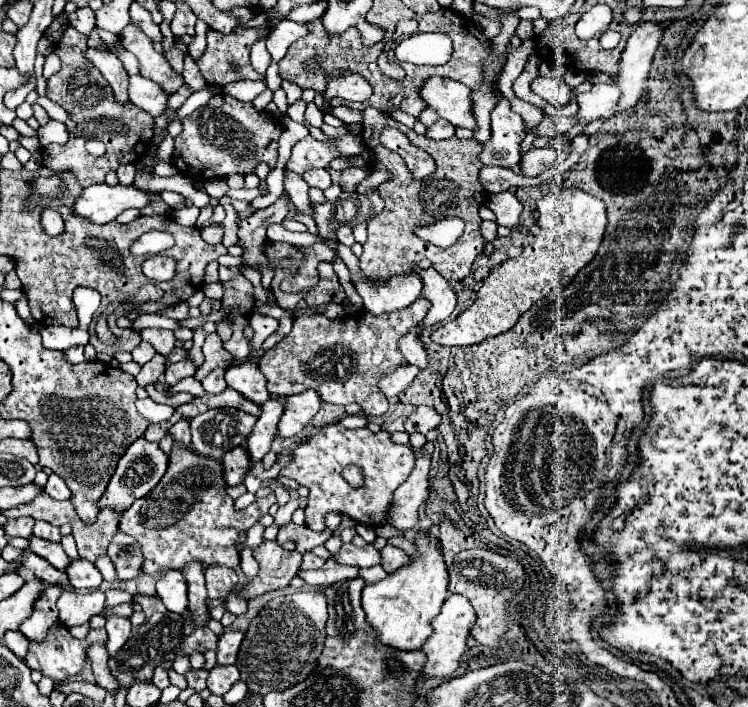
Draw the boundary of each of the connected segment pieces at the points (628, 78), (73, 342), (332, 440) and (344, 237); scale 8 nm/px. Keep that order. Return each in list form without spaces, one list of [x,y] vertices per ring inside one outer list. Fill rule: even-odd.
[[[642,22],[630,34],[626,50],[620,58],[620,72],[618,76],[614,76],[618,88],[622,90],[622,98],[620,98],[622,110],[636,106],[636,102],[640,100],[664,30],[666,28],[662,24]]]
[[[42,326],[42,344],[50,350],[68,350],[72,346],[88,344],[88,330],[84,328],[66,328],[66,326]]]
[[[328,424],[294,448],[294,460],[286,468],[282,468],[282,476],[296,480],[310,490],[306,506],[308,528],[318,532],[326,530],[324,516],[328,512],[344,514],[358,524],[378,528],[386,524],[394,490],[410,476],[414,464],[414,450],[410,446],[392,444],[386,430],[374,434],[368,428],[348,430],[340,424]],[[346,466],[358,466],[364,472],[364,484],[360,488],[354,488],[344,480],[342,470]]]
[[[340,226],[340,228],[336,228],[336,238],[338,238],[338,242],[342,242],[344,246],[352,246],[356,240],[354,240],[354,234],[352,234],[352,228],[350,226]]]

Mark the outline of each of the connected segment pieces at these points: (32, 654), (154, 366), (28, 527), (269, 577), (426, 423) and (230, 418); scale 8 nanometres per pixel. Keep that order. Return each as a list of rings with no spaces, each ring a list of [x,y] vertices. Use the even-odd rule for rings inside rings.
[[[56,622],[48,630],[48,638],[40,644],[30,644],[26,664],[32,670],[40,670],[44,676],[50,676],[54,682],[64,682],[76,676],[86,660],[88,646],[94,644],[92,636],[100,636],[100,642],[106,642],[106,630],[90,630],[84,640],[76,640],[64,624]]]
[[[156,354],[148,364],[142,366],[140,374],[136,376],[136,382],[142,388],[146,388],[148,384],[156,386],[160,382],[160,378],[164,376],[164,372],[166,372],[166,358],[162,354]]]
[[[10,518],[4,524],[4,532],[8,536],[20,536],[20,538],[30,538],[32,536],[32,526],[34,526],[34,518]]]
[[[276,540],[262,542],[254,550],[254,558],[260,564],[260,572],[254,580],[248,580],[244,590],[240,590],[246,600],[288,586],[302,566],[302,554],[298,550],[284,550]]]
[[[418,406],[404,422],[404,428],[408,434],[420,432],[420,434],[428,434],[432,428],[438,428],[442,416],[438,414],[436,408],[432,406]]]
[[[210,408],[192,418],[192,450],[222,458],[228,450],[248,440],[256,420],[256,416],[238,408]]]

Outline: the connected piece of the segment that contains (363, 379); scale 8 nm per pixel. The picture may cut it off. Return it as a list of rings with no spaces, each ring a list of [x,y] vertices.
[[[418,298],[408,310],[382,314],[380,318],[372,318],[368,312],[336,320],[328,320],[326,316],[294,316],[292,332],[260,360],[270,394],[292,396],[314,388],[324,402],[344,406],[356,402],[366,416],[386,414],[388,398],[382,394],[378,382],[386,374],[408,366],[400,352],[400,338],[424,320],[426,310],[428,302]]]

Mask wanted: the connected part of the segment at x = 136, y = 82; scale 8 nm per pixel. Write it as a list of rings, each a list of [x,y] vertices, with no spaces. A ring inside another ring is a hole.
[[[130,76],[130,86],[128,86],[128,94],[132,98],[132,102],[146,110],[152,116],[160,116],[166,108],[166,100],[168,96],[164,92],[160,92],[160,86],[148,78],[142,76]]]

